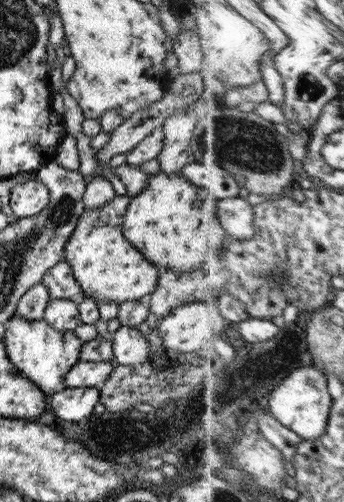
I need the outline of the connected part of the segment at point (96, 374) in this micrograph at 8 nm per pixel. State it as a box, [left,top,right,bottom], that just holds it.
[62,361,113,388]

